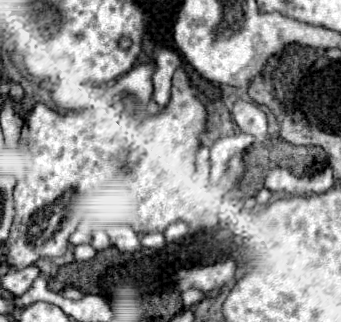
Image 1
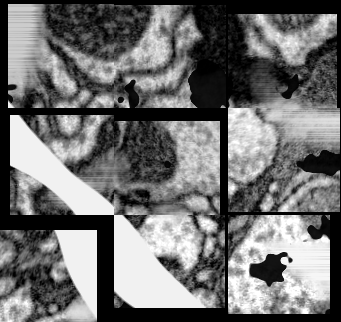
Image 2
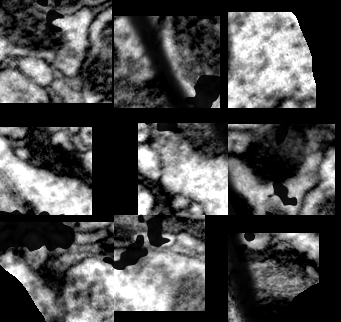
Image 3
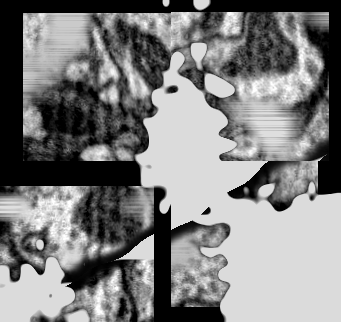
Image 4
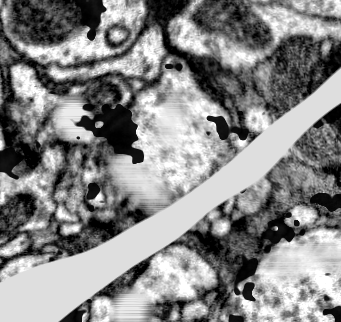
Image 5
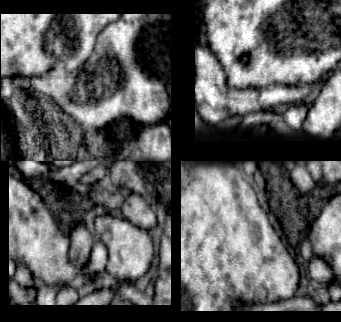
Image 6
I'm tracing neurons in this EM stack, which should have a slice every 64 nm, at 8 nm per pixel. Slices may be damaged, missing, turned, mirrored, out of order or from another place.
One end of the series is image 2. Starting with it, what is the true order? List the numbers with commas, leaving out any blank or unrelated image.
2, 3, 6, 5, 4, 1

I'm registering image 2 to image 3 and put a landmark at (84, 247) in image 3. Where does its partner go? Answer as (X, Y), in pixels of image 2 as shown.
(212, 267)

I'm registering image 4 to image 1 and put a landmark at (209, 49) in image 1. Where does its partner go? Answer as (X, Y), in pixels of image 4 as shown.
(290, 74)

